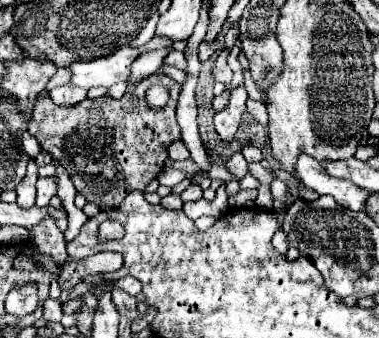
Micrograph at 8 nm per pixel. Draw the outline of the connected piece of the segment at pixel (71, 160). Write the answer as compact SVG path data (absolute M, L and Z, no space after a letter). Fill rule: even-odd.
M164 73L146 77L120 99L104 95L94 101L84 99L72 107L56 105L48 93L40 93L28 119L28 131L68 171L78 193L92 199L100 209L114 209L130 191L144 191L158 177L168 157L168 143L180 139L176 123L178 95L180 83ZM154 83L166 85L170 91L170 101L164 109L150 109L144 99L146 89Z

